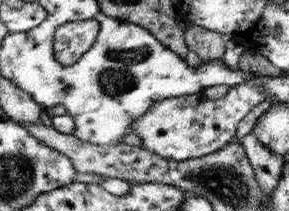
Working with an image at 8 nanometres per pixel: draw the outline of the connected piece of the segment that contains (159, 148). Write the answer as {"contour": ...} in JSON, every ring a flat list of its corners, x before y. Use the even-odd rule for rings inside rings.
{"contour":[[257,77,235,85,225,97,211,100,203,92,185,96,166,98,154,104,152,108,136,118,132,132,143,139,141,147,151,150,163,158,172,161,196,159,216,153,229,144,237,134,239,122,251,112,251,109,268,98,264,82]]}

